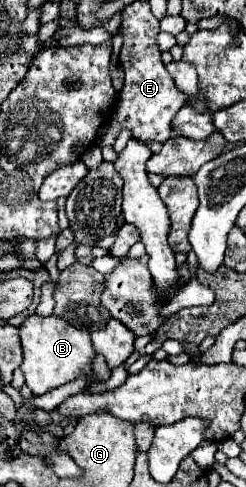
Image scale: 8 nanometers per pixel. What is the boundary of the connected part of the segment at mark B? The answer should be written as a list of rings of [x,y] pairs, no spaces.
[[[29,315],[19,325],[19,337],[21,337],[21,347],[23,347],[21,371],[25,375],[27,387],[35,395],[43,395],[55,389],[57,385],[65,385],[77,377],[91,375],[89,363],[91,363],[91,357],[95,357],[95,351],[91,347],[89,333],[71,327],[61,317]]]

